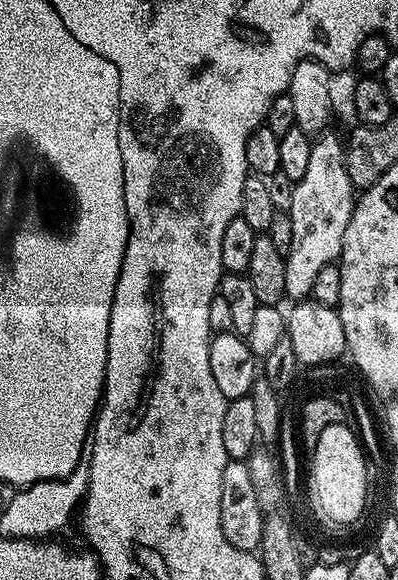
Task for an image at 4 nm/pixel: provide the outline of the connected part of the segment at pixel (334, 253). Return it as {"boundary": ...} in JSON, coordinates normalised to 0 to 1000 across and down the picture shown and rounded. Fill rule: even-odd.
{"boundary":[[[824,224],[789,236],[776,266],[776,288],[766,293],[766,307],[741,312],[736,348],[726,367],[736,390],[736,417],[731,429],[716,438],[716,500],[734,519],[774,516],[799,469],[812,460],[849,450],[867,417],[867,390],[877,390],[877,376],[882,364],[892,360],[894,343],[897,326],[872,298],[867,248],[857,234],[852,241],[839,224]]]}

